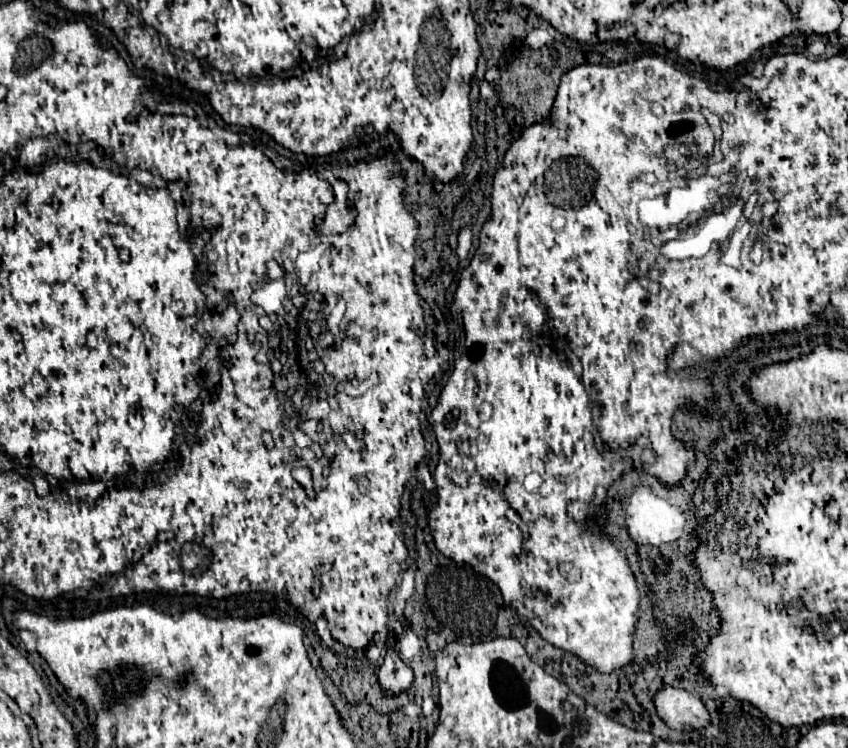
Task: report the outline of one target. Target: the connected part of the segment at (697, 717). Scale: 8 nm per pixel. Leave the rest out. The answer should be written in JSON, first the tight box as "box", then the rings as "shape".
{"box":[656,686,712,730],"shape":[[[664,686],[656,694],[656,710],[660,718],[674,730],[702,730],[712,722],[700,698],[672,686]]]}

